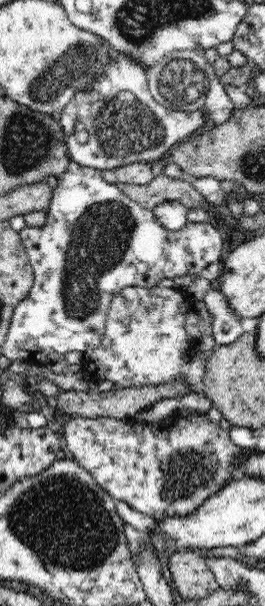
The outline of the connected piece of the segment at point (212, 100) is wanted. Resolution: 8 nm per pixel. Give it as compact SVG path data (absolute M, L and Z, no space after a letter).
M207 64L207 77L209 79L209 89L206 94L202 112L206 118L207 125L221 125L228 121L234 111L234 103L228 98L224 91L224 84L216 78L214 69L211 64Z

